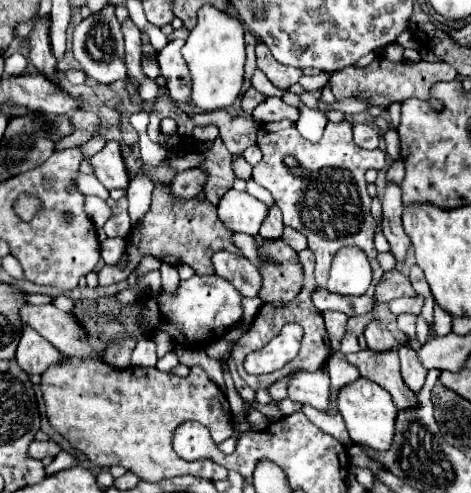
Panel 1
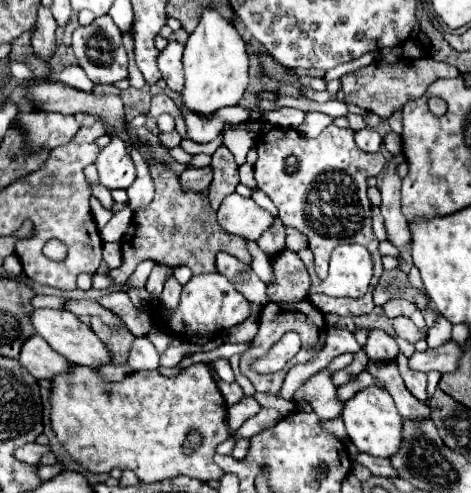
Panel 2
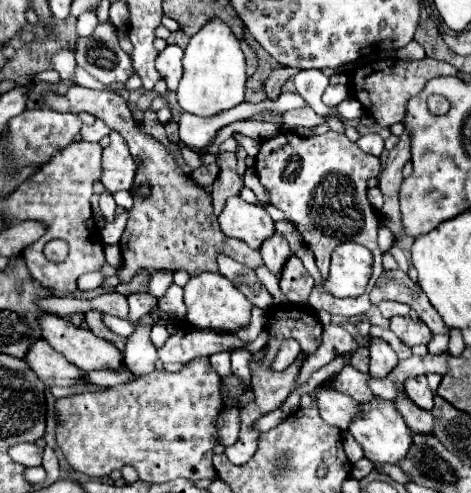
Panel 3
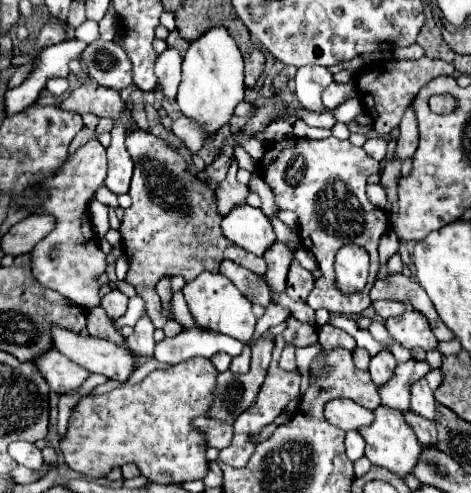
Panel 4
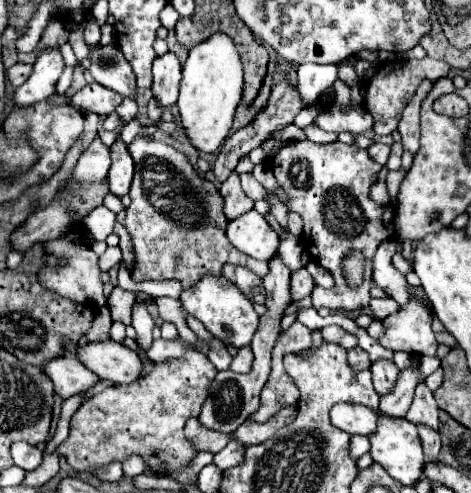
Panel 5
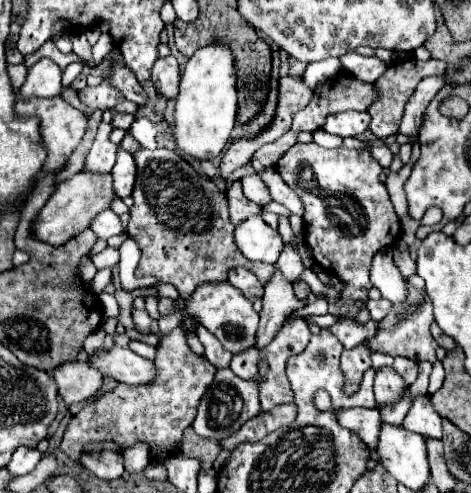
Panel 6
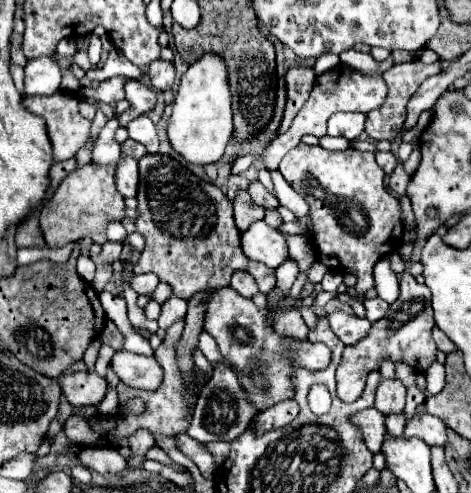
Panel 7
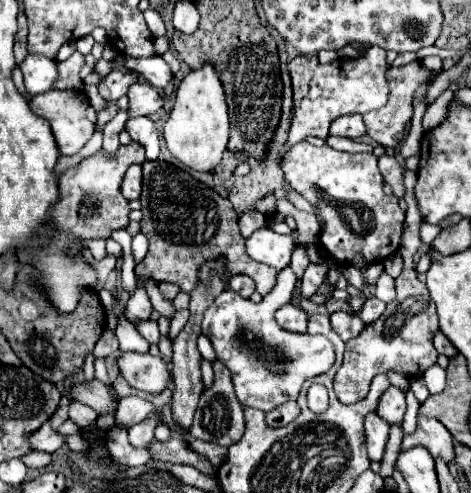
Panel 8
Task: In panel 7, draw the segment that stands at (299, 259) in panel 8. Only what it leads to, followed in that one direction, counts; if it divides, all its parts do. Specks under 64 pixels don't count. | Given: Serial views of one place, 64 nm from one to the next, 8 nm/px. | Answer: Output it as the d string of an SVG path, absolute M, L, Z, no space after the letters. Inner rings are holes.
M284 234L284 238L288 242L290 258L294 258L298 262L300 272L306 272L314 264L314 260L316 260L316 254L314 254L312 244L308 242L306 236Z

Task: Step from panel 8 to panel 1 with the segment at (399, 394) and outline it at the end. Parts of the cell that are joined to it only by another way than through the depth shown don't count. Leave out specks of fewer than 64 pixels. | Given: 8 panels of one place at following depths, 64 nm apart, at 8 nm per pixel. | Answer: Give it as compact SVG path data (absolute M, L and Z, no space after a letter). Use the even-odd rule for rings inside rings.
M368 322L368 326L364 328L364 336L368 342L370 350L388 350L388 348L398 348L400 344L394 340L394 336L390 334L390 330L382 324L382 322Z

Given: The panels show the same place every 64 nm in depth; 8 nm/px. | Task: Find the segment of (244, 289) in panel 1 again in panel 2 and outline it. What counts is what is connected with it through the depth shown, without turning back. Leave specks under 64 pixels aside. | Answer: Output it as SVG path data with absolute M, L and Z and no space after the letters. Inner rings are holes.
M220 252L216 256L216 268L222 276L226 276L234 284L234 288L238 292L244 294L246 300L258 302L260 306L264 306L268 302L266 284L256 276L256 272L248 264L244 264L236 256Z

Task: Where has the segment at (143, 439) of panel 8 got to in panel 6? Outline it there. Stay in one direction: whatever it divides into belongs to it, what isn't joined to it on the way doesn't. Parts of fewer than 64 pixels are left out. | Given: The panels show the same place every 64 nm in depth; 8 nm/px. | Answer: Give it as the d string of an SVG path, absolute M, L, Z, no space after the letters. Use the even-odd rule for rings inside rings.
M136 444L136 446L128 448L128 452L124 452L124 468L126 468L126 472L138 474L148 464L150 464L150 460L148 460L148 446Z

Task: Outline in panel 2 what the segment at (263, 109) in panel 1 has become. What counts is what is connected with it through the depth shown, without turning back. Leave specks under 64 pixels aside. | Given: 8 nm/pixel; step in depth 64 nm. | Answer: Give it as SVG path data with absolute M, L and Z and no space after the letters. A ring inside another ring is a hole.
M274 108L270 112L260 112L264 122L270 122L272 126L286 126L286 128L298 128L304 120L304 112L296 108Z

